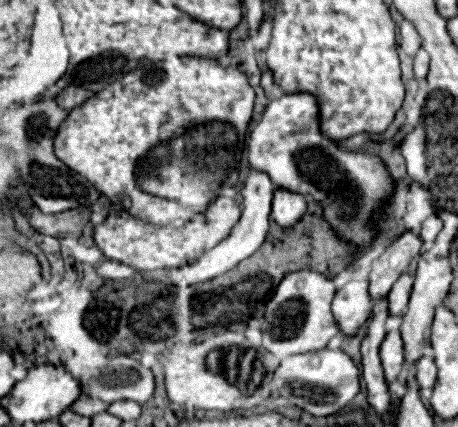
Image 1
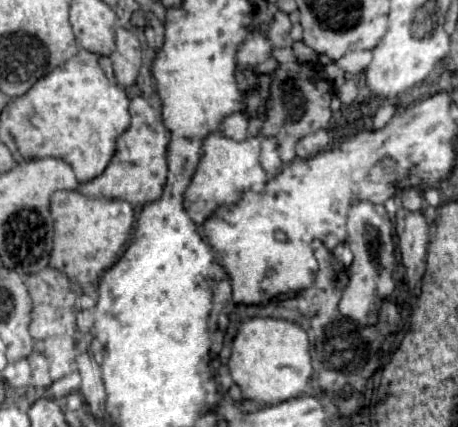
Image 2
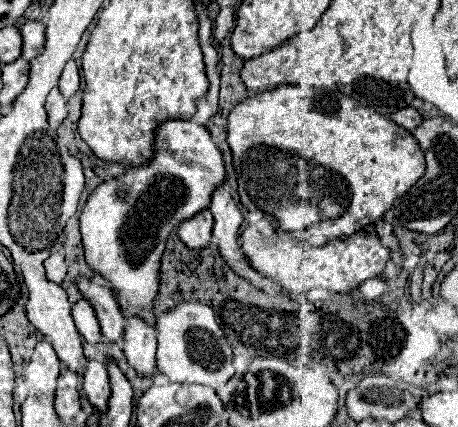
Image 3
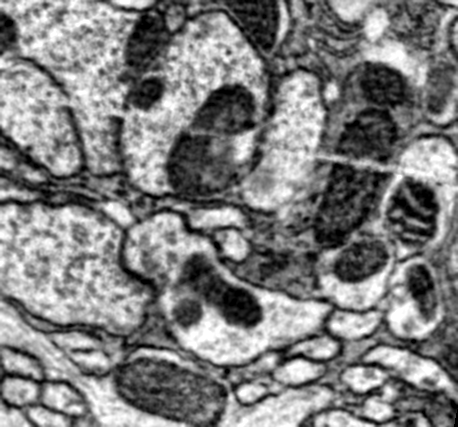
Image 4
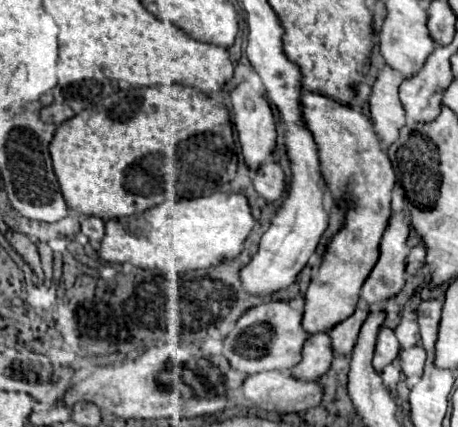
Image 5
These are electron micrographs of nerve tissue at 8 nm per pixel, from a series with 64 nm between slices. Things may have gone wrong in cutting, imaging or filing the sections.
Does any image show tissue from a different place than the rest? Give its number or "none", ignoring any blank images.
2

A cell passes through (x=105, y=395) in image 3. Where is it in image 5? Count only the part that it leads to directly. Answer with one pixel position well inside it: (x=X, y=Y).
(x=388, y=346)

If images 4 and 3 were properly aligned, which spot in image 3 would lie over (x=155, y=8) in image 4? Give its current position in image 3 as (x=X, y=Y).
(x=414, y=100)

